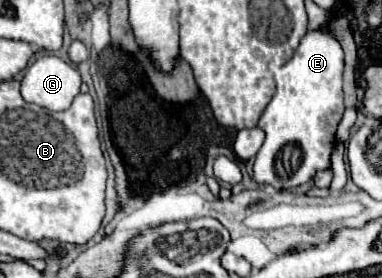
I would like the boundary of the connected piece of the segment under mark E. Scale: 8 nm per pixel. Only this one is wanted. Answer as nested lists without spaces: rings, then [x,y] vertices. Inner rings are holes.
[[[309,31],[297,51],[293,53],[293,57],[289,61],[283,63],[283,67],[275,73],[275,81],[277,81],[277,93],[273,95],[273,99],[269,101],[267,109],[263,111],[261,119],[259,119],[259,127],[265,131],[265,143],[259,149],[257,157],[255,157],[255,173],[253,179],[257,183],[263,185],[271,185],[275,189],[293,189],[299,185],[305,185],[307,181],[313,179],[313,175],[317,171],[325,171],[331,167],[331,153],[333,147],[337,143],[337,127],[343,119],[345,113],[345,103],[343,103],[343,49],[339,45],[339,41],[335,37],[331,37],[327,31]],[[289,143],[297,143],[303,151],[299,165],[295,167],[295,163],[287,163],[279,161],[279,153],[289,145]]]

